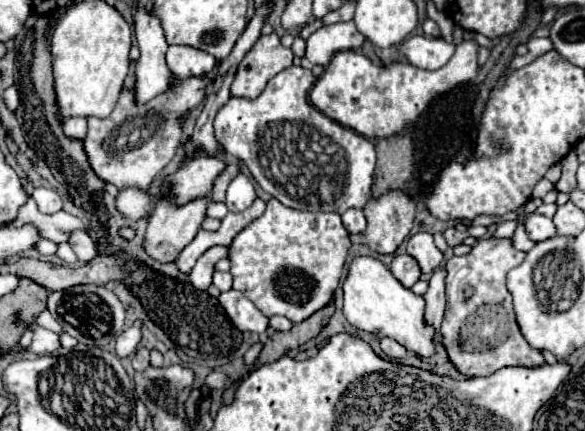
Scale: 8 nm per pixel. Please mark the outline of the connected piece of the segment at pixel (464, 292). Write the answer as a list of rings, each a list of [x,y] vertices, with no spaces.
[[[479,239],[471,253],[463,257],[451,257],[445,263],[445,295],[447,295],[447,309],[445,309],[445,319],[441,325],[441,337],[443,337],[443,347],[447,351],[449,361],[455,365],[455,369],[465,375],[465,377],[481,377],[481,375],[491,375],[503,367],[537,367],[545,365],[543,355],[529,347],[529,343],[523,339],[517,323],[515,323],[515,313],[511,307],[511,293],[505,287],[505,275],[509,269],[517,267],[523,261],[525,253],[517,251],[511,243],[511,239]]]

